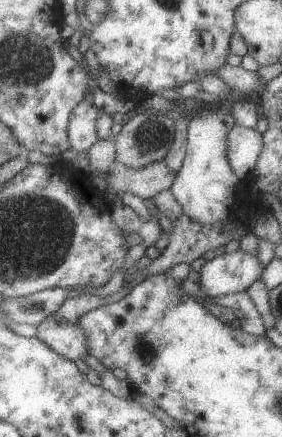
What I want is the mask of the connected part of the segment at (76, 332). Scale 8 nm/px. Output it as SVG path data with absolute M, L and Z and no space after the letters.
M52 316L38 329L37 337L70 360L84 360L87 354L91 355L88 348L88 337L80 326L80 322L61 324L56 316Z

